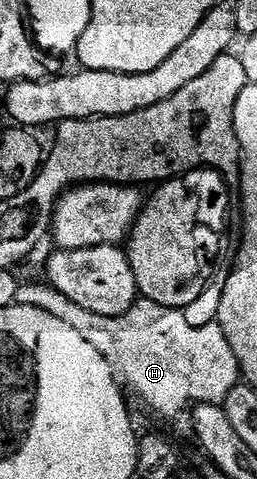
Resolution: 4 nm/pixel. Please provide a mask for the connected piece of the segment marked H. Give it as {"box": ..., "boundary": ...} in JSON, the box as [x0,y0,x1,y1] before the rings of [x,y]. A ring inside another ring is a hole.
{"box":[16,282,240,415],"boundary":[[[41,282],[24,284],[16,302],[44,309],[44,313],[52,313],[52,317],[72,325],[108,361],[117,382],[123,388],[131,387],[158,415],[178,415],[186,406],[200,403],[225,404],[228,393],[240,381],[238,358],[217,322],[193,327],[181,310],[143,298],[122,315],[104,317],[80,309],[76,301],[68,301],[49,282]]]}

